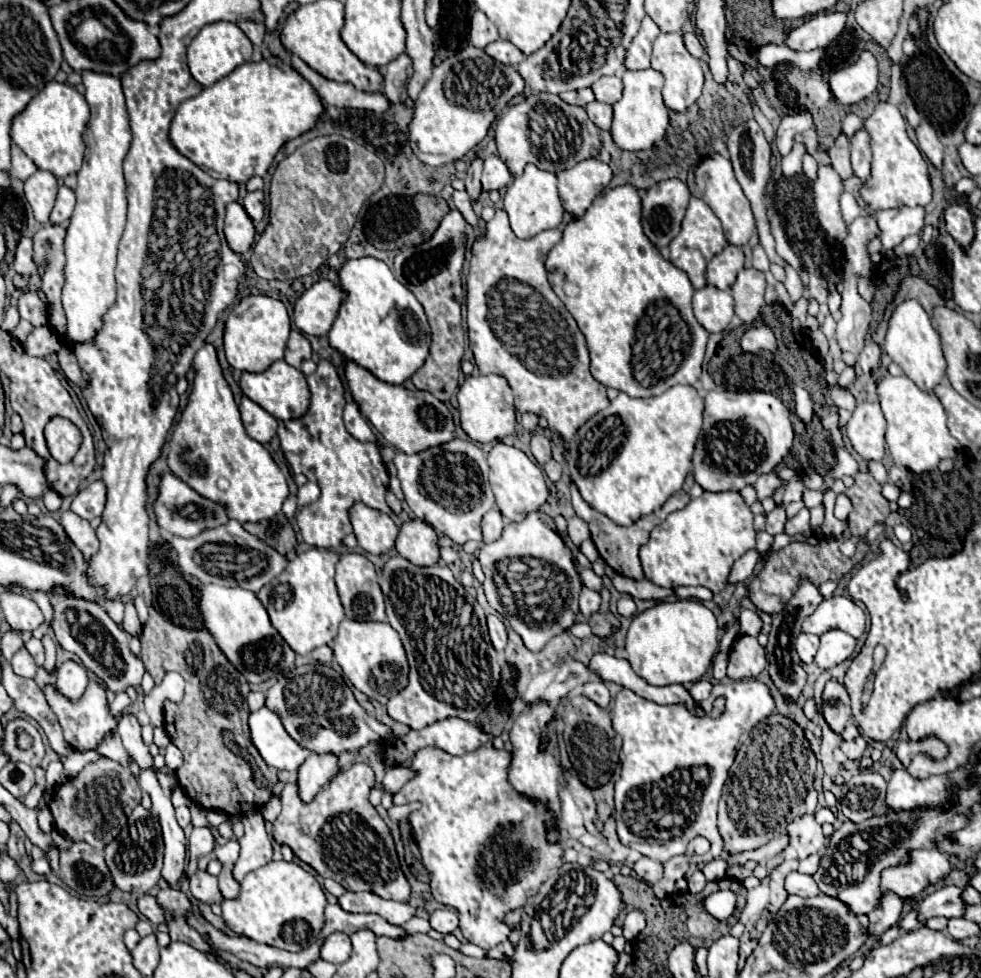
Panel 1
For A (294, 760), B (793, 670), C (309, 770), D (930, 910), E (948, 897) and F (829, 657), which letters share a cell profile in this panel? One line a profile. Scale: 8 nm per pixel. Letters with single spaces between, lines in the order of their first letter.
A
B
C
D E
F

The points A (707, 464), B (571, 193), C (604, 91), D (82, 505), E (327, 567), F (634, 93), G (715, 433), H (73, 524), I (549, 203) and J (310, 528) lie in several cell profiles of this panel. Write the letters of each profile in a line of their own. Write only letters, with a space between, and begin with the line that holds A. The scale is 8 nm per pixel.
A G
B
C
D
E
F
H
I
J

